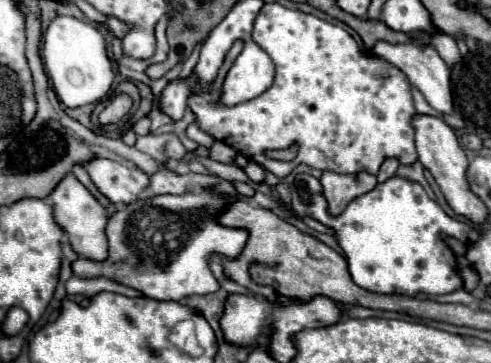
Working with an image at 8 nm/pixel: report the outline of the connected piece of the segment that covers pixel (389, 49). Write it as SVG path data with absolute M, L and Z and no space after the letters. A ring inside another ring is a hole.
M376 42L372 52L376 52L376 56L380 56L380 58L388 60L390 64L394 64L396 68L400 68L408 76L408 82L424 94L424 98L436 112L450 114L454 110L450 72L448 72L448 66L438 56L438 52L434 50L434 46L430 46L426 42L420 42L420 44L418 42L410 42L410 44Z

